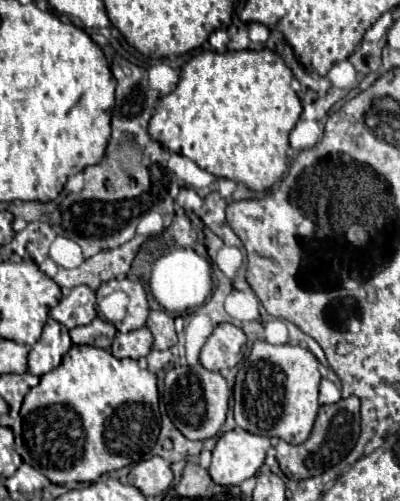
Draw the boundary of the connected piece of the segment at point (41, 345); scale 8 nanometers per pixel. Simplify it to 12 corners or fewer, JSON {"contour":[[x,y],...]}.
{"contour":[[48,319],[30,347],[28,371],[56,369],[71,346],[69,330]]}

